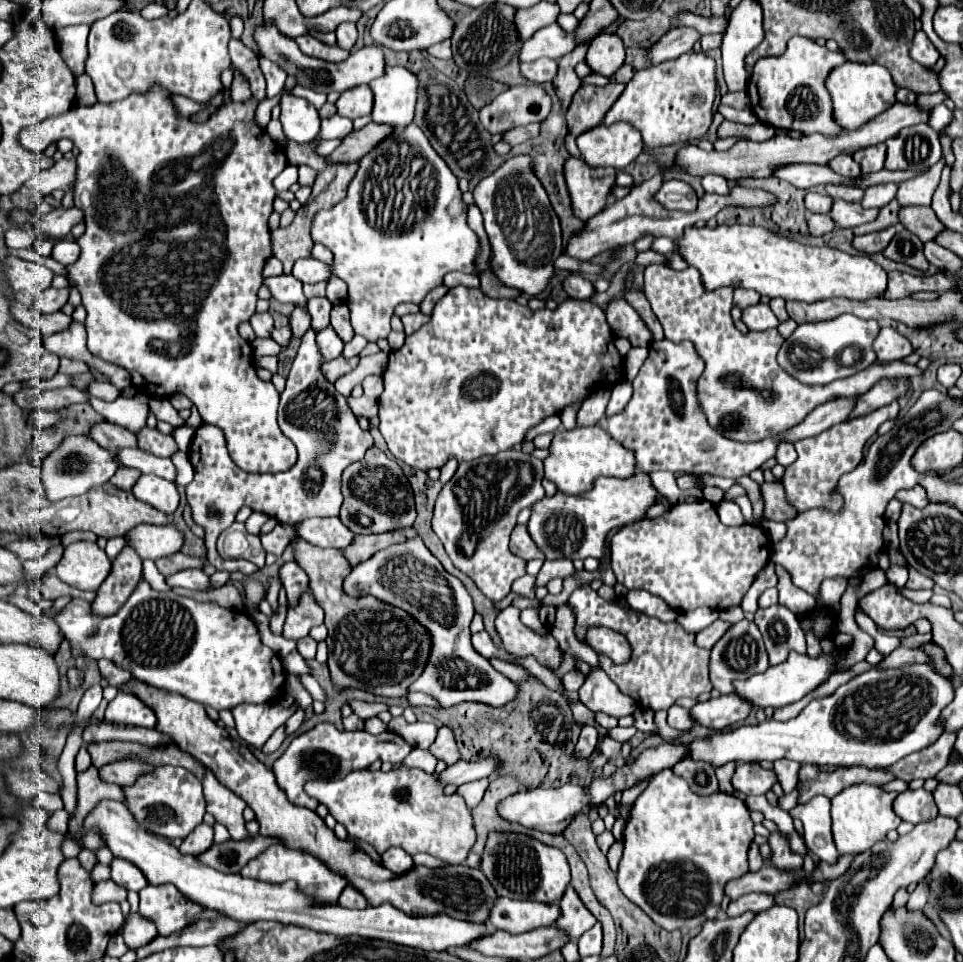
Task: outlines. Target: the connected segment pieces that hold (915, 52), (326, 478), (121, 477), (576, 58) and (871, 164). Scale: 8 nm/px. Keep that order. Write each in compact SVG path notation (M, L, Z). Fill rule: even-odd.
M917 30L911 46L911 58L923 66L935 66L939 60L939 50L935 50L933 42L927 38L923 30Z
M307 330L303 334L303 338L301 338L299 352L297 352L297 356L293 360L293 366L291 366L291 372L287 376L287 386L285 386L285 390L281 394L281 430L283 430L283 434L287 438L293 440L293 444L297 446L297 452L299 452L297 464L293 468L289 468L287 472L279 472L279 474L247 474L247 472L239 470L239 466L235 466L233 460L229 458L223 434L219 432L217 426L201 424L195 430L193 442L189 446L189 462L195 468L195 478L185 488L185 494L187 494L187 502L189 502L191 510L193 510L193 520L205 530L207 562L213 564L217 570L227 570L227 572L239 570L245 576L253 576L259 570L253 562L241 560L241 558L239 560L223 560L217 554L217 550L215 550L217 536L235 522L235 516L237 516L241 506L249 506L255 512L269 514L271 518L279 520L281 524L297 524L297 522L301 522L305 518L337 516L339 514L339 508L341 508L341 502L343 502L343 496L341 496L341 474L343 474L343 470L349 464L353 464L353 462L357 462L357 460L361 460L365 456L367 448L373 444L373 438L371 438L371 434L367 430L363 430L359 426L355 414L351 412L351 408L347 404L347 398L341 396L335 390L335 386L323 376L321 364L323 364L323 356L319 354L319 348L317 348L317 342L315 342L315 332ZM207 508L217 508L221 512L221 516L219 518L209 518L207 516Z
M119 468L117 472L115 472L115 476L111 478L111 484L115 484L117 488L121 488L121 490L131 490L131 484L135 482L135 478L139 478L141 474L139 474L139 470L135 470L135 468Z
M589 42L579 44L571 54L565 54L565 56L559 60L559 74L553 78L553 88L555 88L555 94L557 94L559 100L561 100L563 110L569 108L573 94L575 94L575 92L579 90L579 86L581 86L581 80L579 80L579 76L575 74L573 68L577 66L577 62L581 62L581 60L585 58L587 46L589 46Z
M885 144L869 146L867 150L857 150L853 154L853 158L855 158L855 162L859 162L863 174L879 172L883 168L883 160L885 160Z

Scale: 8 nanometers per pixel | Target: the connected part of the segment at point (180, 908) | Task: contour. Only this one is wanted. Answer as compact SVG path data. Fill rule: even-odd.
M171 884L161 886L145 886L141 892L139 912L145 918L151 918L159 930L159 934L173 934L183 930L193 922L195 914L201 910L199 904L185 900L185 896Z

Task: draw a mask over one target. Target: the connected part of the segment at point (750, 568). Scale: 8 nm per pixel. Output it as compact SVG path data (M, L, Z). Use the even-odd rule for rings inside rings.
M707 500L677 504L659 518L627 524L613 534L611 544L611 570L619 584L647 590L679 612L699 606L715 610L741 606L755 574L771 556L771 544L759 526L729 528L721 524L715 504Z

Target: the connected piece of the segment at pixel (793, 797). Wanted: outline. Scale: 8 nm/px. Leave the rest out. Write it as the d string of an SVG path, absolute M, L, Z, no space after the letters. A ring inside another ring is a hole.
M797 785L791 793L779 798L778 806L785 811L789 811L797 805L798 796L799 790Z

